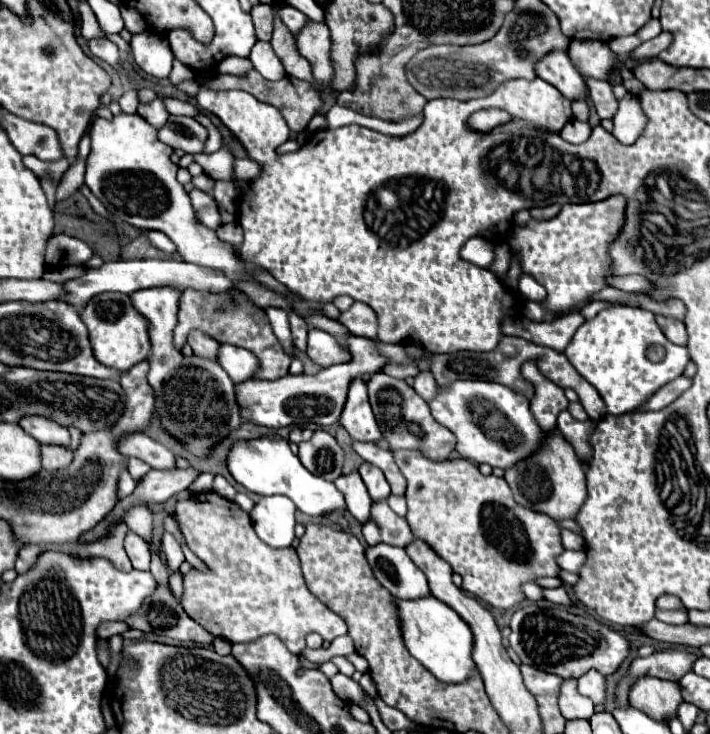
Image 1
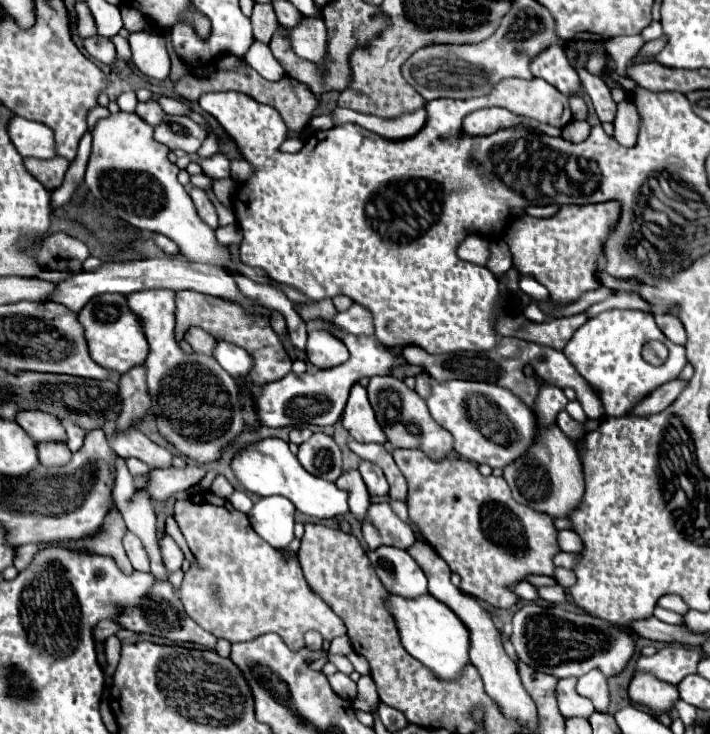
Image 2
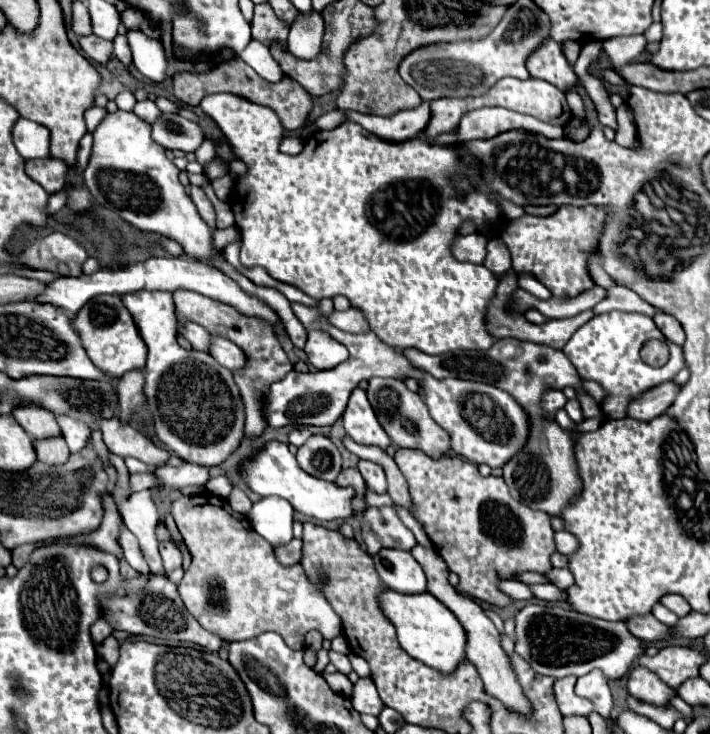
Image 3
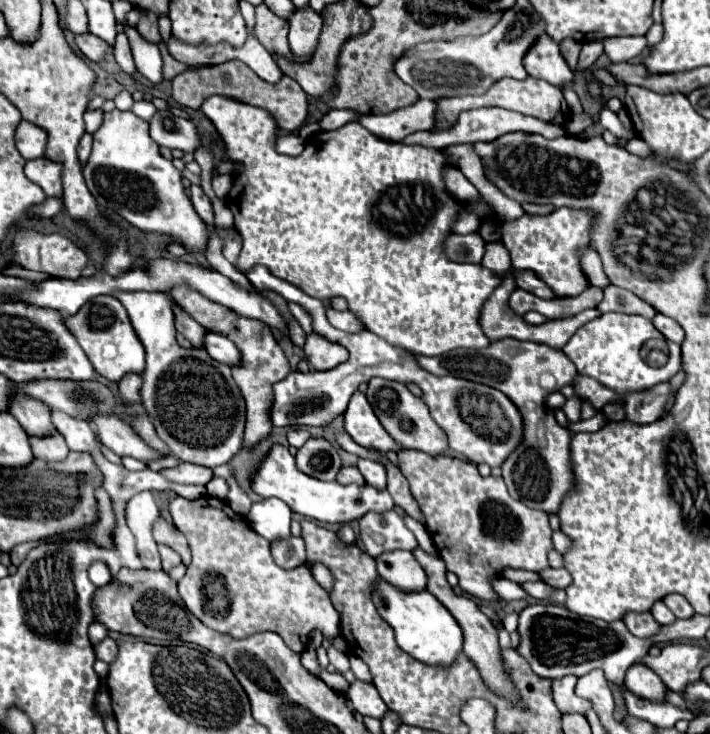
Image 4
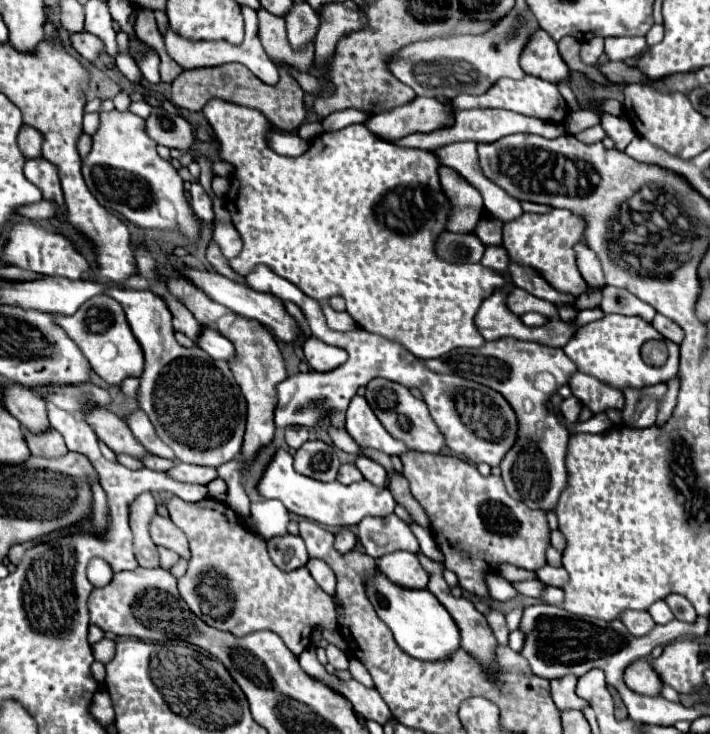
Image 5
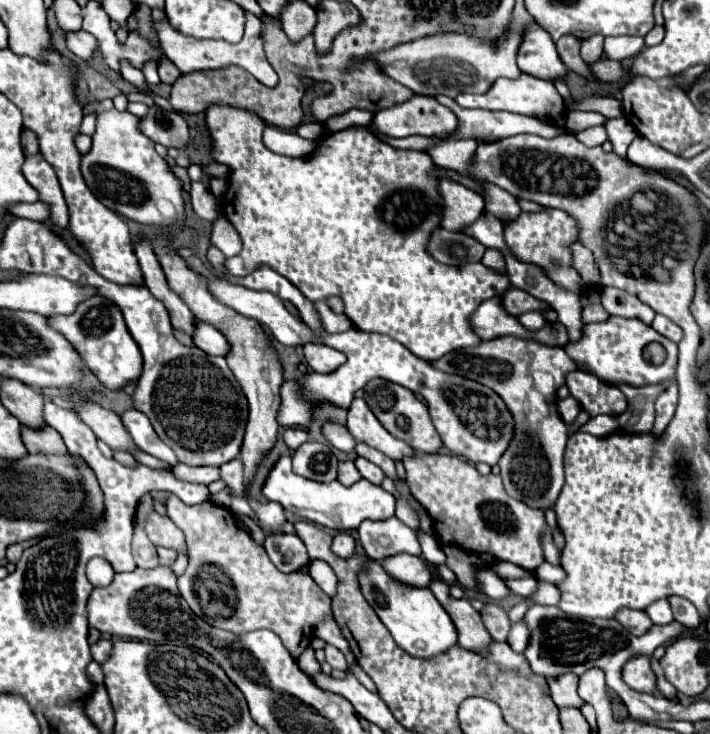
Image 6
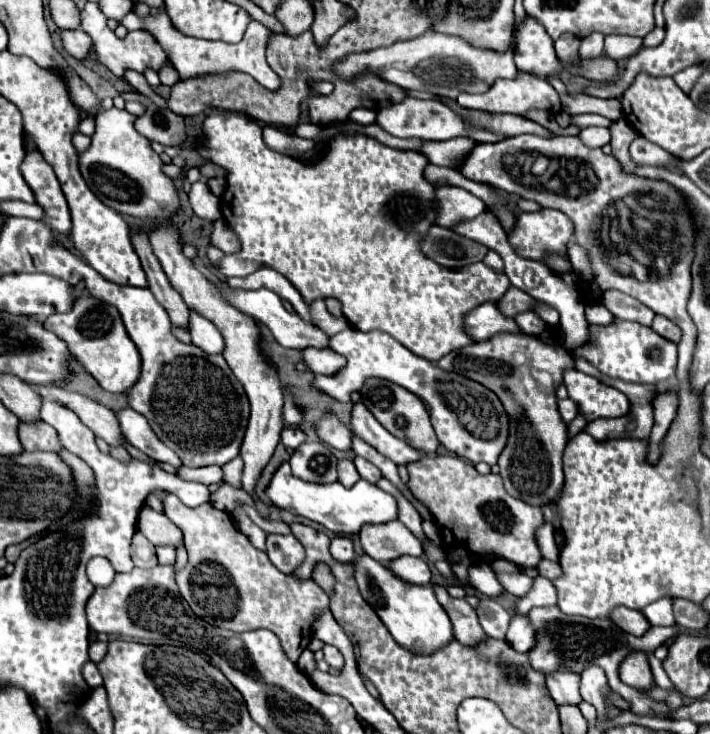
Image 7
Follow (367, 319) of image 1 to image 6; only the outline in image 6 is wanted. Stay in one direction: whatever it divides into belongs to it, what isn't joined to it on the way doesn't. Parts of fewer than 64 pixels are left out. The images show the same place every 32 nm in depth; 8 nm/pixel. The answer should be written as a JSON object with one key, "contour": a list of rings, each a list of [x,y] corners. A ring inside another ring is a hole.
{"contour":[[[316,302],[316,308],[318,308],[324,328],[328,332],[344,332],[344,330],[354,328],[354,324],[350,324],[350,318],[346,318],[344,314],[334,314],[330,310],[330,306],[326,306],[326,302]]]}

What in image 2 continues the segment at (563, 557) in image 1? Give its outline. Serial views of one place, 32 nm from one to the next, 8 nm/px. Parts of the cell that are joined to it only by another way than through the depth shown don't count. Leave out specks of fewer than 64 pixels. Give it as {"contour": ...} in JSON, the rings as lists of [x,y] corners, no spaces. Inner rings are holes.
{"contour":[[[560,552],[558,556],[554,556],[554,564],[566,570],[574,570],[574,566],[578,564],[580,554],[578,552]]]}

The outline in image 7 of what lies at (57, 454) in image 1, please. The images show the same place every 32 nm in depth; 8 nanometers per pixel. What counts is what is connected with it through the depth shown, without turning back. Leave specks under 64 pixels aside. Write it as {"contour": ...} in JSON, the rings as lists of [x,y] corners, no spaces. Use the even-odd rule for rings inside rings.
{"contour":[[[20,422],[18,426],[18,436],[24,446],[24,450],[42,450],[42,452],[60,452],[64,450],[62,444],[58,442],[56,430],[46,424],[46,422],[36,422],[36,424],[26,424]]]}

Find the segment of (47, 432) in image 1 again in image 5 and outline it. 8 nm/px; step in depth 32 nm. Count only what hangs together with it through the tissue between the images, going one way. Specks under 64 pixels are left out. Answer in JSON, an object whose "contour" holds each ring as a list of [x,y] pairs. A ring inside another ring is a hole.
{"contour":[[[6,384],[4,406],[22,424],[22,428],[34,434],[40,434],[52,428],[46,418],[46,402],[22,384]]]}

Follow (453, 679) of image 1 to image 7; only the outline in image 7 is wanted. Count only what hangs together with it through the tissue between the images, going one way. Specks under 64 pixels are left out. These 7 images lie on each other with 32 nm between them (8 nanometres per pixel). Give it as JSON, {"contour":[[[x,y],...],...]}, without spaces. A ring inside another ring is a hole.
{"contour":[[[366,554],[358,556],[356,564],[358,566],[354,576],[364,600],[374,608],[374,612],[380,616],[380,620],[384,622],[384,626],[390,630],[390,634],[400,646],[404,646],[412,654],[430,656],[454,640],[452,622],[446,610],[438,604],[432,586],[406,584],[400,578],[396,578],[386,566],[382,566],[380,562],[372,560]]]}

